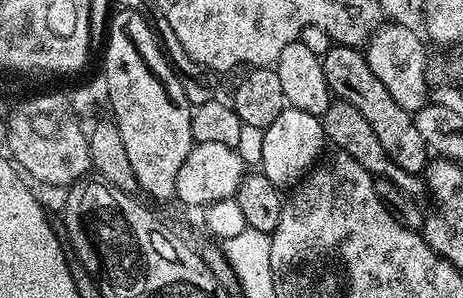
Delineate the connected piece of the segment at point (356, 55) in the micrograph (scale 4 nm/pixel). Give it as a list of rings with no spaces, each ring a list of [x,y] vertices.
[[[331,44],[329,51],[322,58],[324,67],[324,79],[328,79],[331,94],[339,101],[352,103],[364,119],[368,119],[368,124],[372,126],[372,131],[376,131],[376,139],[380,139],[380,147],[400,167],[409,173],[421,174],[428,164],[428,146],[424,139],[420,139],[420,131],[416,131],[416,123],[411,113],[404,111],[396,99],[392,99],[392,94],[384,88],[384,83],[372,75],[372,67],[368,67],[365,52],[361,48],[352,45]]]

